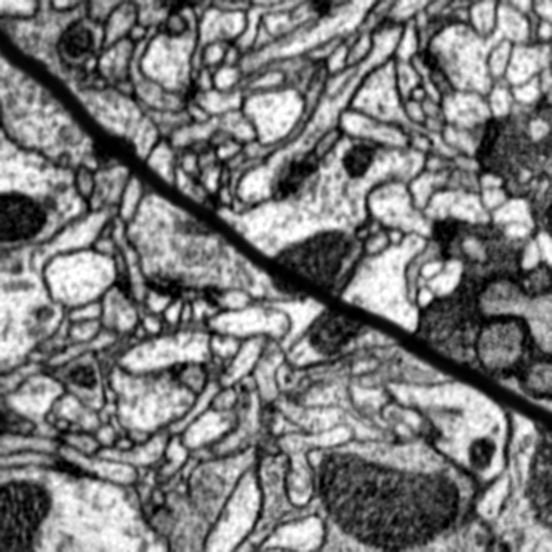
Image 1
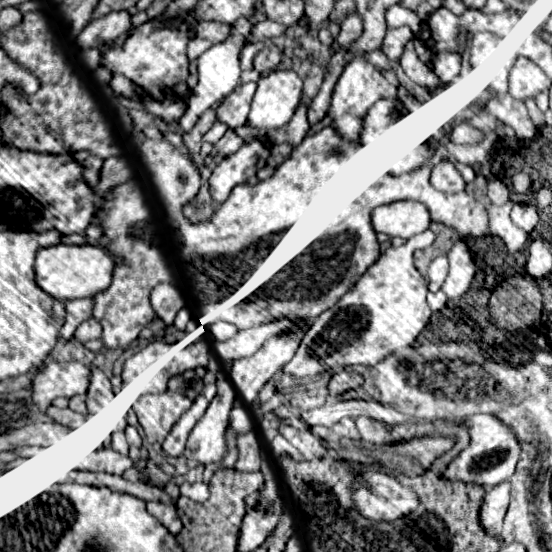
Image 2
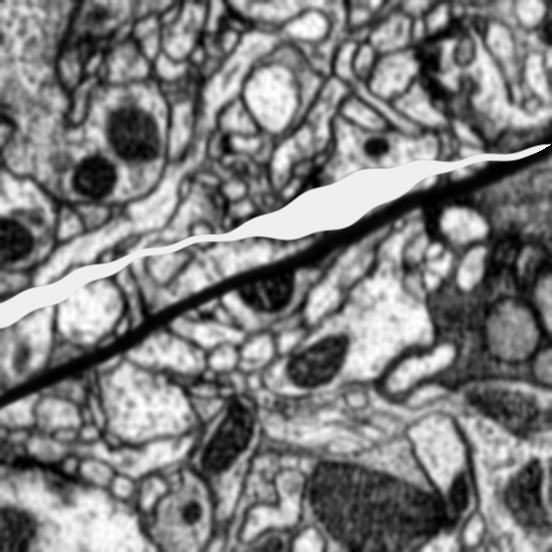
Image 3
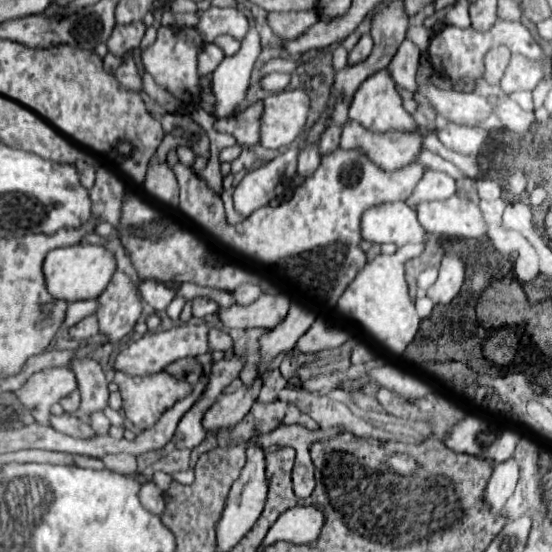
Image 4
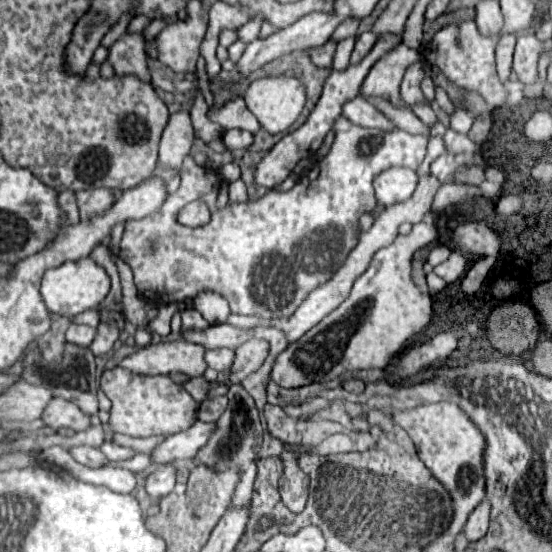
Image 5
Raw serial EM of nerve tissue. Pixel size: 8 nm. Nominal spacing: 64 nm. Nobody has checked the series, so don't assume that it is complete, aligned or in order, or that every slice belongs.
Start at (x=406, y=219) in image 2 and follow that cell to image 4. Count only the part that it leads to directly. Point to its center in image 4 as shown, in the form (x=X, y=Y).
(x=393, y=222)

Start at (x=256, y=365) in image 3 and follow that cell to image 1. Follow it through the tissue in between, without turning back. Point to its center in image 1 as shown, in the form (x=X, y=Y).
(x=244, y=363)

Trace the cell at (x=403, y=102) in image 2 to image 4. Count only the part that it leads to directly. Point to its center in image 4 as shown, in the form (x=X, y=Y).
(x=394, y=152)

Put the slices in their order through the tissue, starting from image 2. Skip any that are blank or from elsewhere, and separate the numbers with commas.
2, 4, 1, 5, 3

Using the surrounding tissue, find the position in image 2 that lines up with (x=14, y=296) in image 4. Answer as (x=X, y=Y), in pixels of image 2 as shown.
(x=13, y=293)

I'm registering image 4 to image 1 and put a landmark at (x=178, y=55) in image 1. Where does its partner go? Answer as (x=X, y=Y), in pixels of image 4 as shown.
(x=181, y=53)

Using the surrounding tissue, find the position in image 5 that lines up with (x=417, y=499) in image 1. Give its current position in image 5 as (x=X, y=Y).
(x=409, y=510)

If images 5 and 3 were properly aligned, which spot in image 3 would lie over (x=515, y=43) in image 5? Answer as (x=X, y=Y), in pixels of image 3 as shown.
(x=525, y=57)

